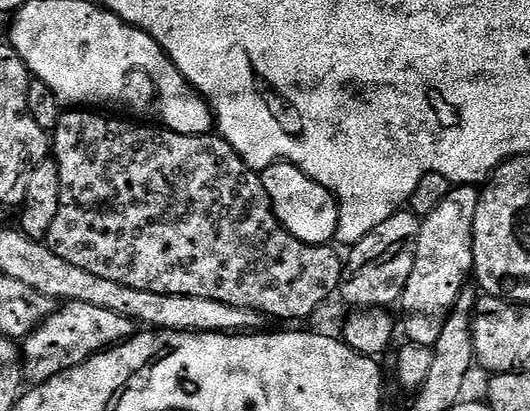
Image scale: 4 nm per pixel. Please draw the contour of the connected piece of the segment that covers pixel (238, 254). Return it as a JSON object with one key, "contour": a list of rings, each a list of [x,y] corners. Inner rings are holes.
{"contour":[[[68,109],[61,114],[60,120],[50,135],[50,151],[58,165],[58,177],[62,177],[62,197],[58,205],[58,217],[48,230],[47,245],[62,261],[78,265],[78,269],[87,269],[106,281],[118,281],[118,285],[130,285],[130,289],[146,289],[150,293],[166,293],[182,297],[210,297],[210,301],[222,301],[244,309],[254,309],[266,317],[276,319],[304,319],[312,315],[331,295],[337,294],[342,274],[342,255],[332,245],[310,245],[298,241],[278,221],[272,208],[270,197],[260,180],[260,172],[255,171],[225,139],[219,134],[187,135],[174,133],[168,127],[149,125],[144,121],[111,119],[108,115],[99,115],[96,109]]]}

